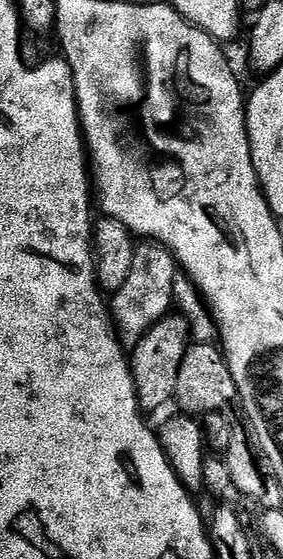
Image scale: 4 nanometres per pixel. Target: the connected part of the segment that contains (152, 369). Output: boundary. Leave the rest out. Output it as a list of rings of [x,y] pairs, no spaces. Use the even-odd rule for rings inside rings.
[[[169,314],[157,326],[153,326],[130,349],[131,373],[135,383],[135,393],[139,399],[139,406],[144,413],[151,414],[158,410],[162,404],[171,404],[177,390],[177,374],[181,374],[181,362],[185,358],[189,341],[191,340],[191,328],[184,316]]]

